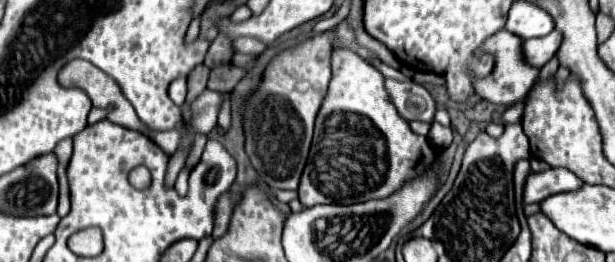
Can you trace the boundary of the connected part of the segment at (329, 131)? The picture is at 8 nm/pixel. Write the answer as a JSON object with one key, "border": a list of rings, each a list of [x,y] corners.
{"border":[[[332,49],[332,79],[324,103],[320,105],[320,111],[316,115],[314,139],[298,187],[300,203],[308,207],[320,203],[348,205],[368,199],[384,199],[384,195],[392,195],[392,191],[398,191],[404,179],[412,179],[412,175],[424,171],[424,167],[428,167],[432,159],[438,159],[438,151],[434,149],[434,145],[430,147],[426,137],[412,133],[408,121],[398,115],[384,89],[382,73],[350,49]]]}

